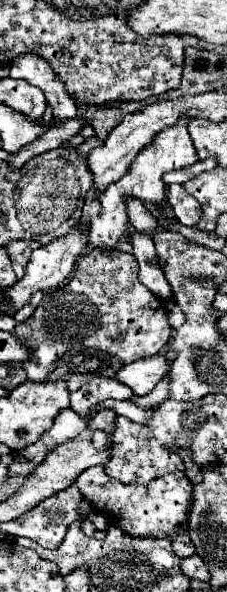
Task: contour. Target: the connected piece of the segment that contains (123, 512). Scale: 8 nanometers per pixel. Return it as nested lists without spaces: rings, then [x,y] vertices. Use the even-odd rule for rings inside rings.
[[[93,466],[83,470],[75,480],[83,498],[91,502],[95,512],[103,514],[109,526],[117,526],[127,534],[139,538],[169,538],[173,552],[179,558],[195,554],[195,546],[189,538],[189,512],[191,512],[191,490],[193,484],[183,472],[171,472],[155,478],[149,484],[121,484],[105,474],[105,466]]]

